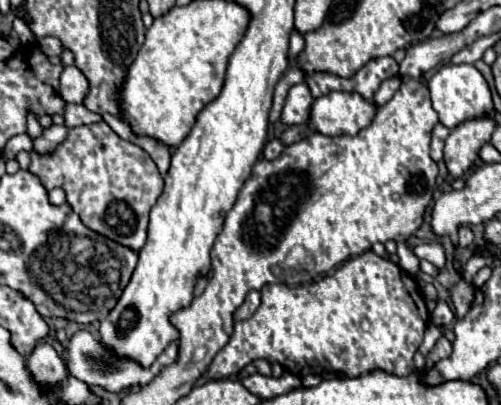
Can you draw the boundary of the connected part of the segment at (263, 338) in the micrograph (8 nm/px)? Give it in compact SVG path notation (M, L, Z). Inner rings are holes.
M372 250L350 258L332 276L324 276L318 282L290 288L286 284L266 284L262 290L260 308L248 318L234 324L234 334L230 342L216 354L208 368L210 380L230 378L238 374L252 360L264 358L268 362L280 362L286 372L304 378L308 374L322 374L324 360L334 372L342 372L348 378L358 378L366 372L382 370L394 376L408 376L414 372L414 362L410 370L410 360L422 344L424 330L428 326L428 310L424 298L416 290L416 282L398 264L376 256Z

